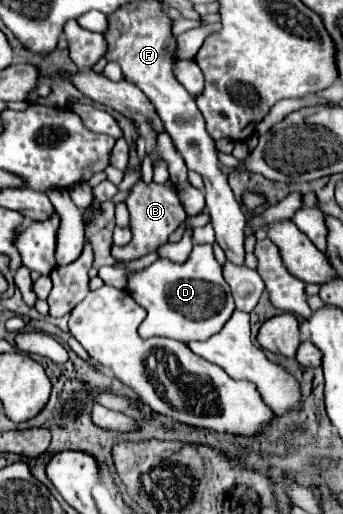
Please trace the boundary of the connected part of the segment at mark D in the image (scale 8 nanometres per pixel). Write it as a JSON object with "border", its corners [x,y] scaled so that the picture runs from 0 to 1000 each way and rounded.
{"border":[[[569,477],[551,504],[528,516],[458,504],[429,523],[376,539],[370,566],[429,605],[429,617],[405,636],[411,656],[469,652],[534,667],[598,663],[644,644],[685,605],[668,554],[644,535],[638,512],[627,508],[621,477]]]}

